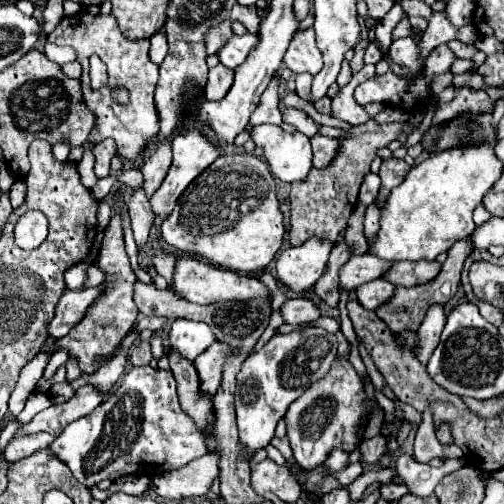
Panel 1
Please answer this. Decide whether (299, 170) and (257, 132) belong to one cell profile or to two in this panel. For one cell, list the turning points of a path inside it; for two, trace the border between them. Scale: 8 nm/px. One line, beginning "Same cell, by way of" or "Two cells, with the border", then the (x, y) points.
Same cell, by way of (278, 149)

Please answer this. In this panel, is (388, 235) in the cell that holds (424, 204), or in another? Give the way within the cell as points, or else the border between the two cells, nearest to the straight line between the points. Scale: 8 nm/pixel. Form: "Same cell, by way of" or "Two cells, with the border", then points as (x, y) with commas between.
Same cell, by way of (411, 229)

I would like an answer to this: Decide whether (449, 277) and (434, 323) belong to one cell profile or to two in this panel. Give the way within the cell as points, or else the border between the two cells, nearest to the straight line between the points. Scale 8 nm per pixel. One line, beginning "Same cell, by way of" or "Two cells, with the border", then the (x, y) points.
Two cells, with the border (416, 332), (420, 328), (422, 321), (426, 318), (426, 313), (428, 312), (428, 309), (430, 307), (436, 306), (437, 304), (444, 306)

